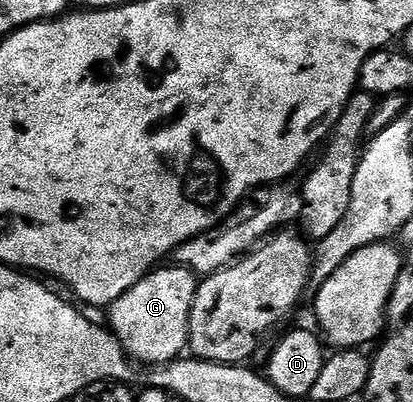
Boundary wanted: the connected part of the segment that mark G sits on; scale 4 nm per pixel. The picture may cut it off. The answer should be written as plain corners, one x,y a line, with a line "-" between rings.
167,264
152,269
109,307
109,328
119,345
132,361
144,361
144,366
147,367
174,361
188,348
189,315
191,304
199,290
200,278
184,265

